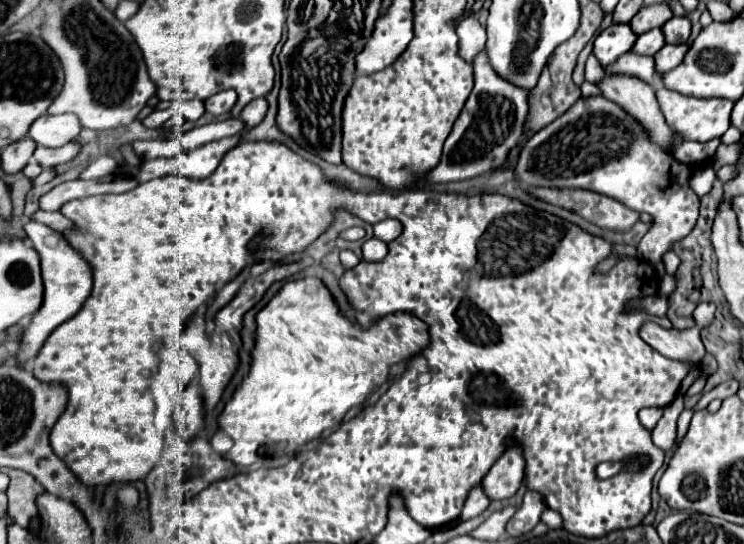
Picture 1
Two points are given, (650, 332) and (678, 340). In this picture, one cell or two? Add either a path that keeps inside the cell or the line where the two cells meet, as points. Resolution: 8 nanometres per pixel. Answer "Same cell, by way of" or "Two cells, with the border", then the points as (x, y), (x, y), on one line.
Same cell, by way of (662, 334)

